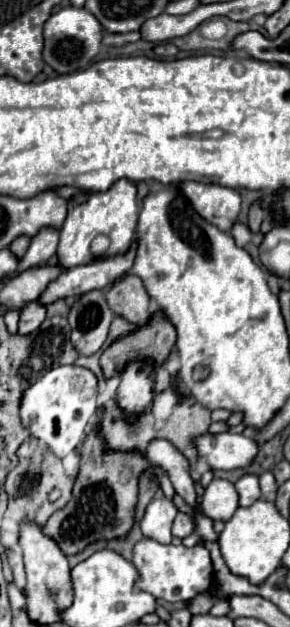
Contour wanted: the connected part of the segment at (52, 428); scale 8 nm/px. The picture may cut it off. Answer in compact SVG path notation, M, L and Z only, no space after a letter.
M76 364L58 366L30 384L28 390L24 390L20 400L20 420L36 440L48 444L48 448L58 458L64 458L82 444L86 436L86 426L90 424L98 406L96 396L98 380L88 368Z

